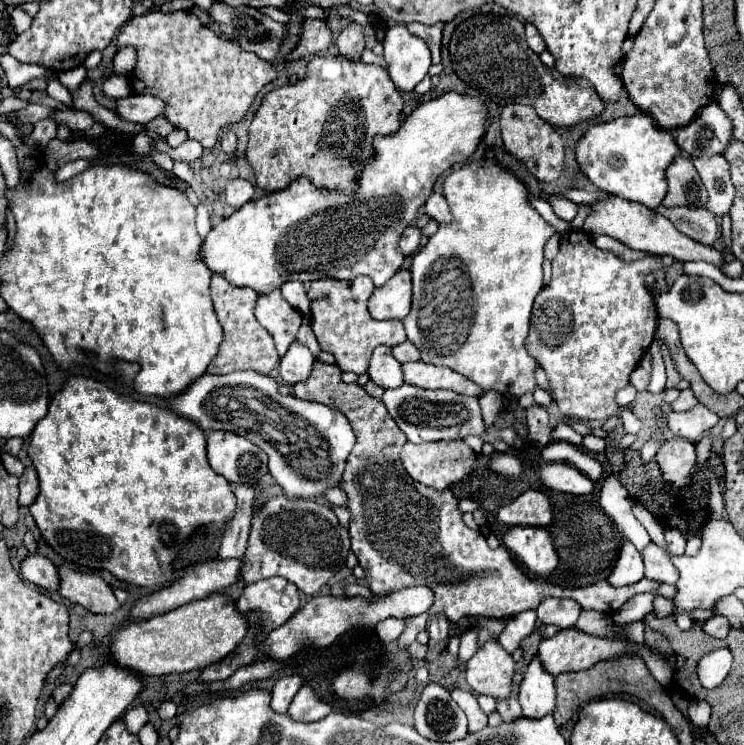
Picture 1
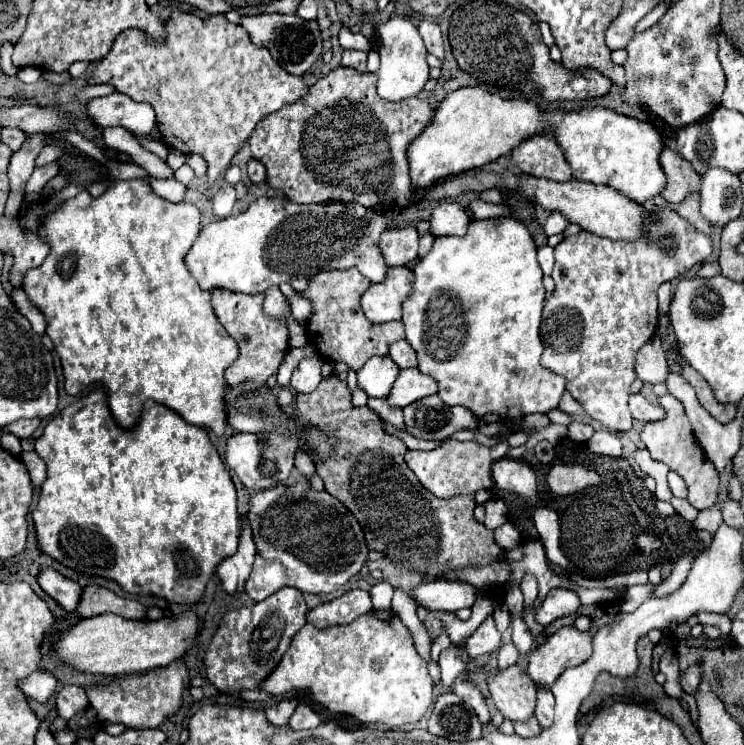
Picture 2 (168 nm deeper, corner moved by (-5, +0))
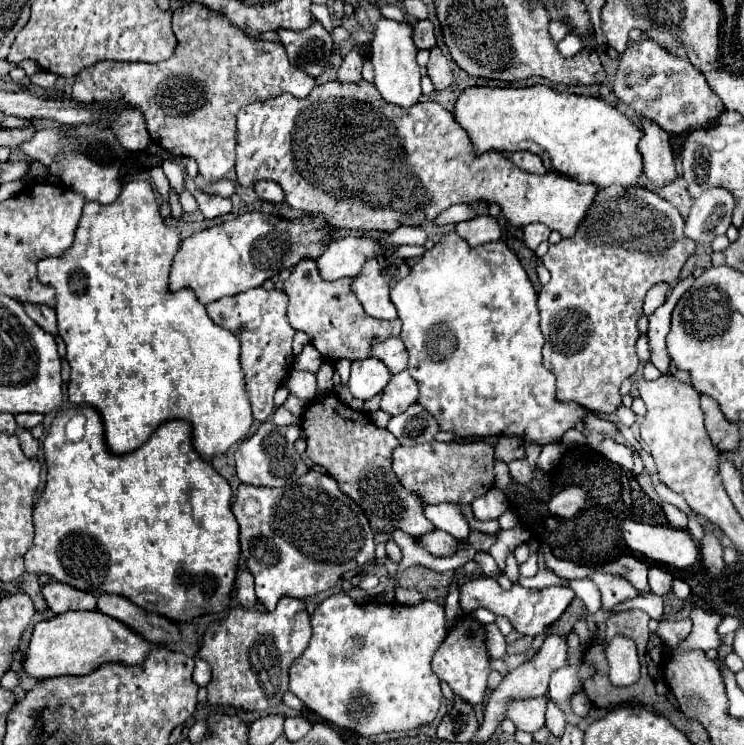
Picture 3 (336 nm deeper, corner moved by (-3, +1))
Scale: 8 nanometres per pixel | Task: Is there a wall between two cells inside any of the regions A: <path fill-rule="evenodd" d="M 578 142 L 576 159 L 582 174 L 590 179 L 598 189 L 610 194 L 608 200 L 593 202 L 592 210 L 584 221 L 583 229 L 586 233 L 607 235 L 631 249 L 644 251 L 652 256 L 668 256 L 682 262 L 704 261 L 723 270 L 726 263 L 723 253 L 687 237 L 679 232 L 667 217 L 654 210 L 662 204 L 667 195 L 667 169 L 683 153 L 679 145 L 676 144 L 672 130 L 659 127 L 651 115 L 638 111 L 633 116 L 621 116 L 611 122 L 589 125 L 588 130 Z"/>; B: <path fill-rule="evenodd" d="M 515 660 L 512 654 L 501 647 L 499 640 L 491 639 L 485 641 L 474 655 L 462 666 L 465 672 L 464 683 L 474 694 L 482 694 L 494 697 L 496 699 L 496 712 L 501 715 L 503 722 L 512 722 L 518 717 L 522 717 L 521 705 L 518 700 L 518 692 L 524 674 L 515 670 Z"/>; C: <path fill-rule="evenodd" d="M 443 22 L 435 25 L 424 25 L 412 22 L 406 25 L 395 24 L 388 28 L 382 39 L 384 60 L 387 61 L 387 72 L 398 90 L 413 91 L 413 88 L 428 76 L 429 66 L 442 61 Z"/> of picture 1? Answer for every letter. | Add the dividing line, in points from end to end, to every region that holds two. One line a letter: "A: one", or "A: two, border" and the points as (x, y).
A: two, border (610, 196), (618, 195), (653, 209)
B: two, border (515, 670), (510, 678), (509, 694), (502, 699), (496, 700)
C: two, border (406, 25), (411, 32), (426, 44), (430, 50), (432, 62)

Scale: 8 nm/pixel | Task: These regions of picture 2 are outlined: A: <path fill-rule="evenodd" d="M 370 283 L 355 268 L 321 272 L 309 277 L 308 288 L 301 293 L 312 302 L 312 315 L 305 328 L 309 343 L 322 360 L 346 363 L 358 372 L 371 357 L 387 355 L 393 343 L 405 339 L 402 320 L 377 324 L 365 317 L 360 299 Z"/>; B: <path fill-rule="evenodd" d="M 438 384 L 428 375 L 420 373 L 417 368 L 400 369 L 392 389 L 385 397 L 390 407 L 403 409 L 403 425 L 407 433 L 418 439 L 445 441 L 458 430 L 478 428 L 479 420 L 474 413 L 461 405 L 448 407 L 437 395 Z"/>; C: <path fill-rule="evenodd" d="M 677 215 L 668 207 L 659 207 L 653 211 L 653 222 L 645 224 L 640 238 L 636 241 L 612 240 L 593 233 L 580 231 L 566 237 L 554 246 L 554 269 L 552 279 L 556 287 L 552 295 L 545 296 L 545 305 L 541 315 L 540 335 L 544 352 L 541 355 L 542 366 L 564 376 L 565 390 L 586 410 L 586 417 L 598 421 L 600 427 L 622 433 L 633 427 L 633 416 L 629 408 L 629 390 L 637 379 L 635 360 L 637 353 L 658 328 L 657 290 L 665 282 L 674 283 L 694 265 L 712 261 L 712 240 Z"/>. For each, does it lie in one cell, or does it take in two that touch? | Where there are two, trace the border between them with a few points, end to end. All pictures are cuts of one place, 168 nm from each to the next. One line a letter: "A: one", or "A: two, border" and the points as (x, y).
A: one
B: two, border (436, 394), (429, 394), (413, 400), (402, 408)
C: one

